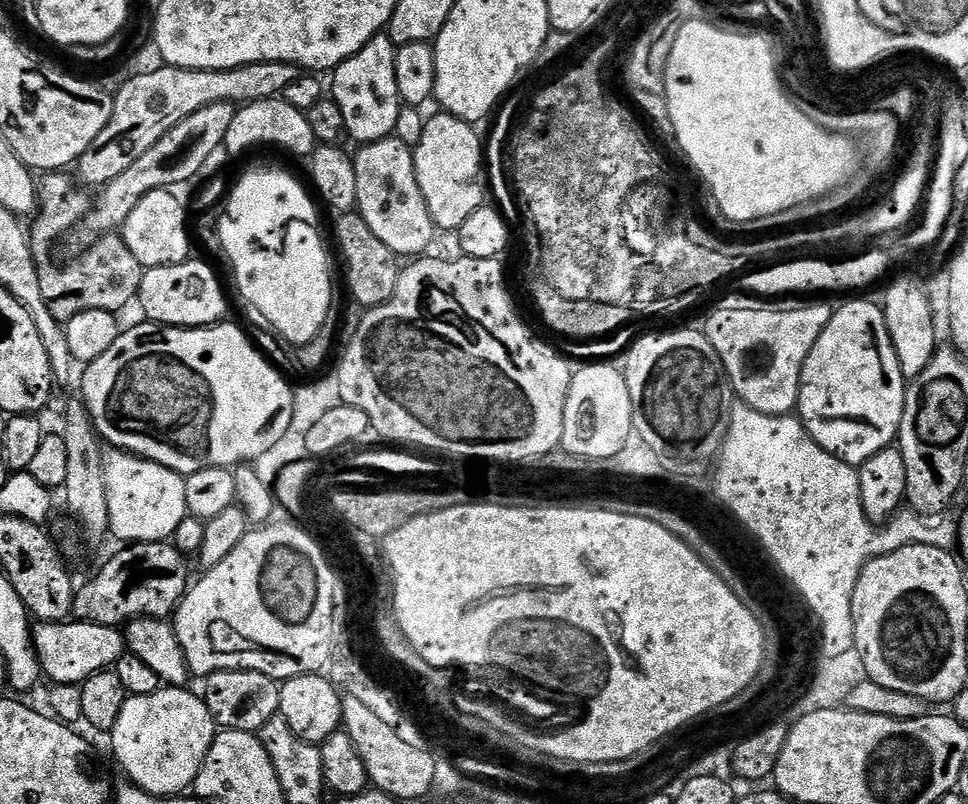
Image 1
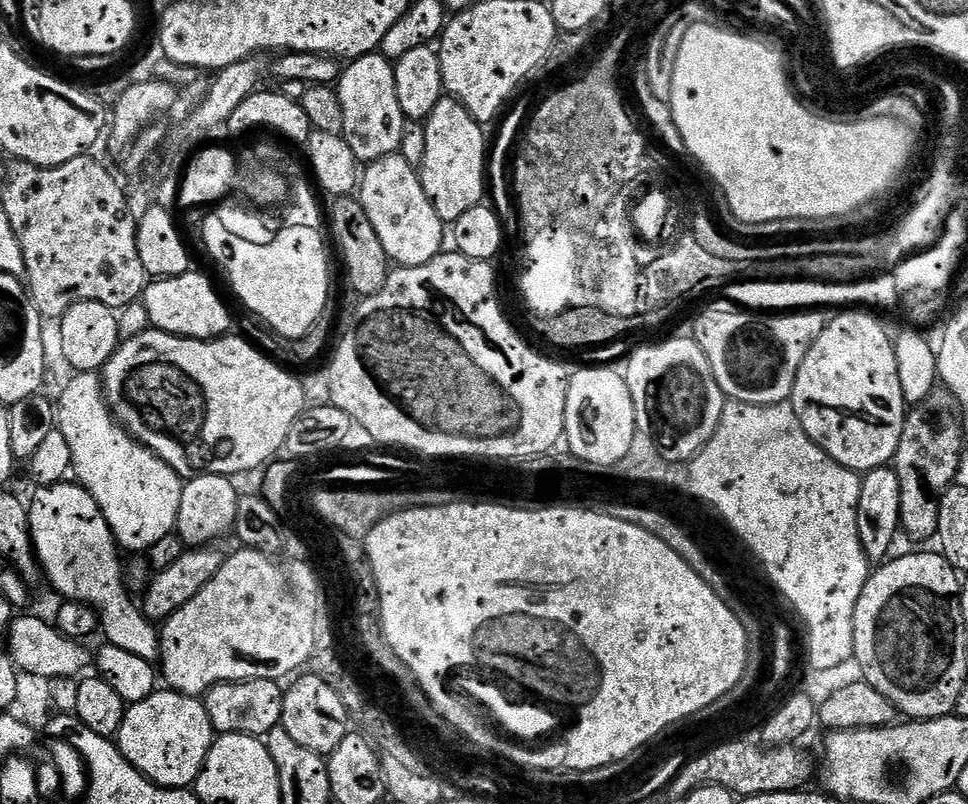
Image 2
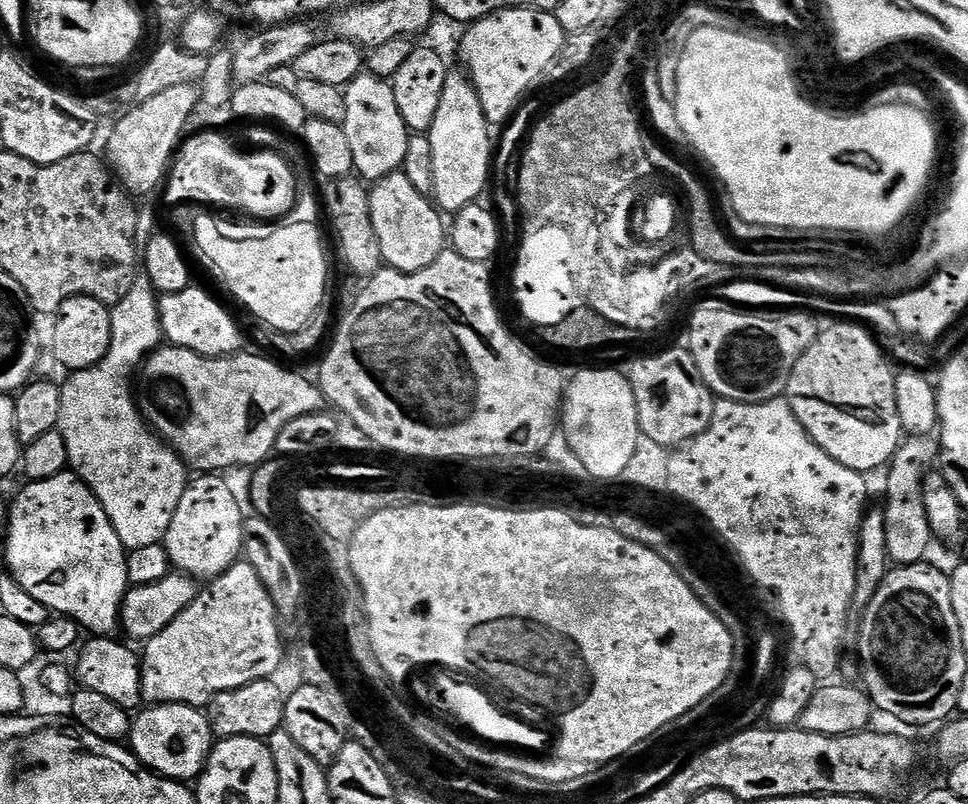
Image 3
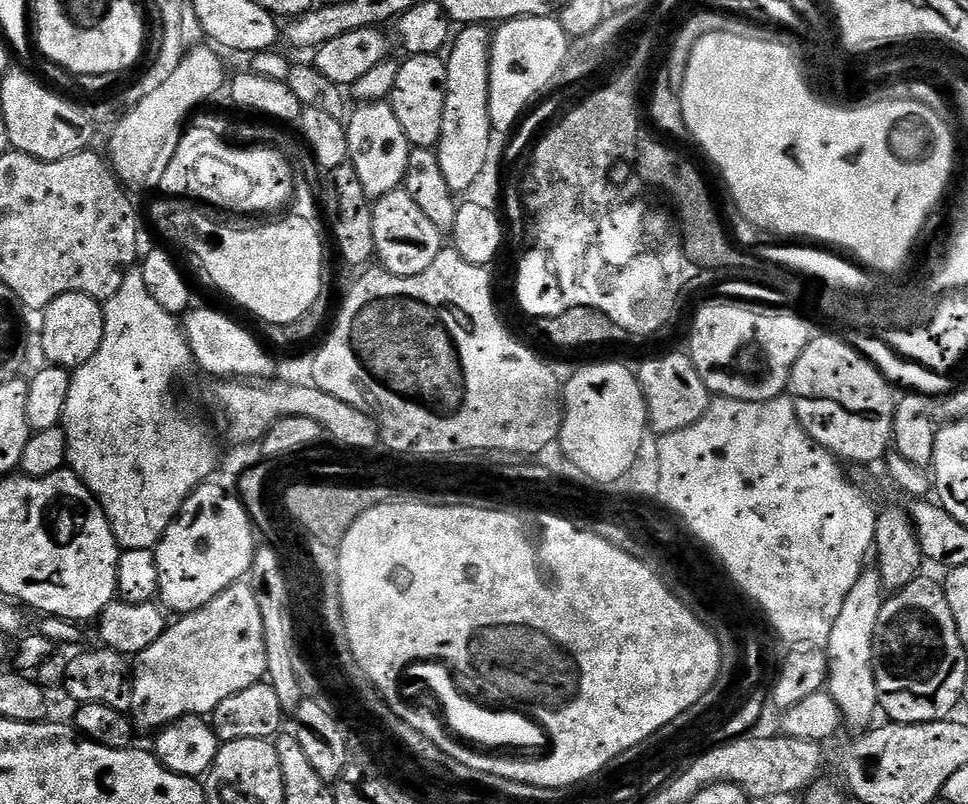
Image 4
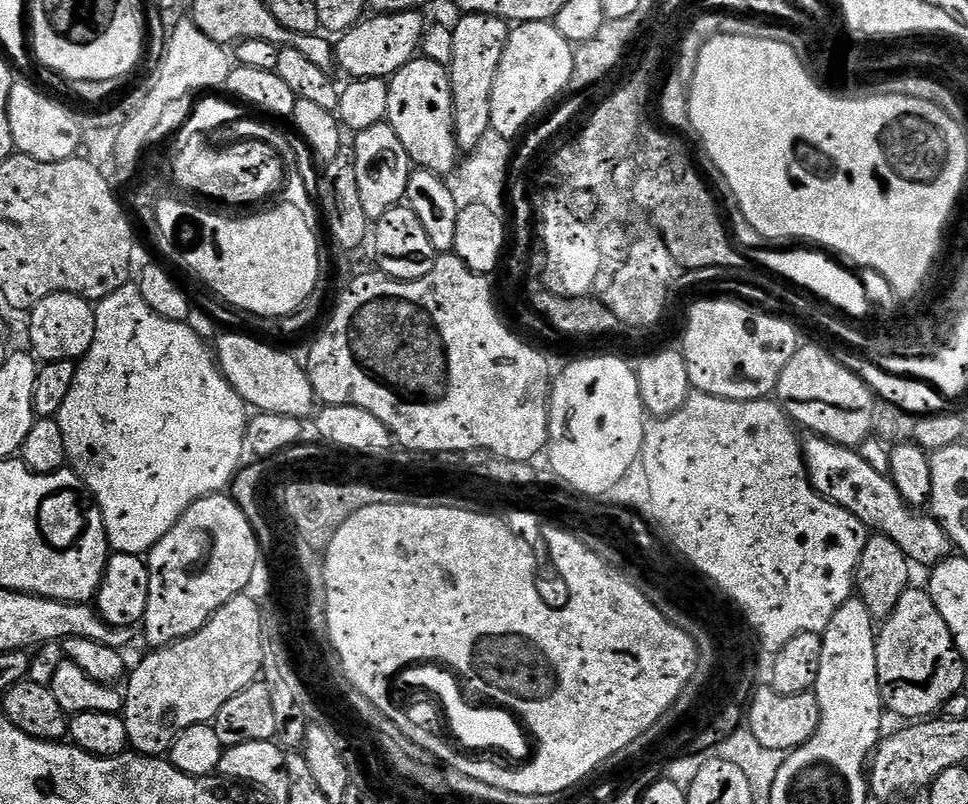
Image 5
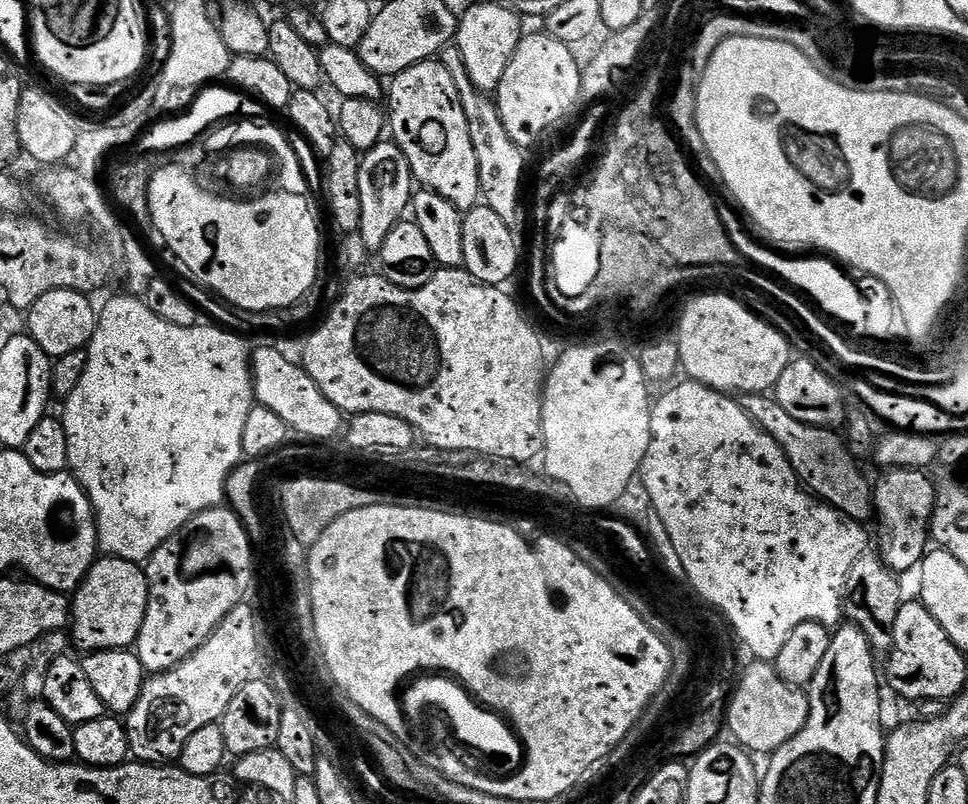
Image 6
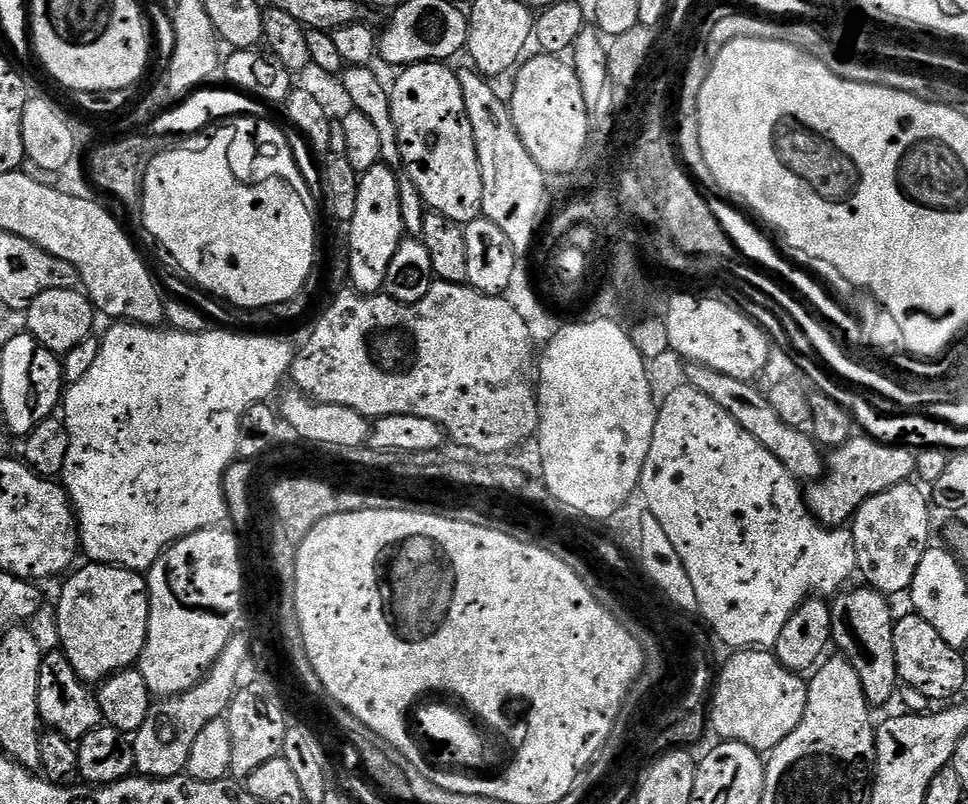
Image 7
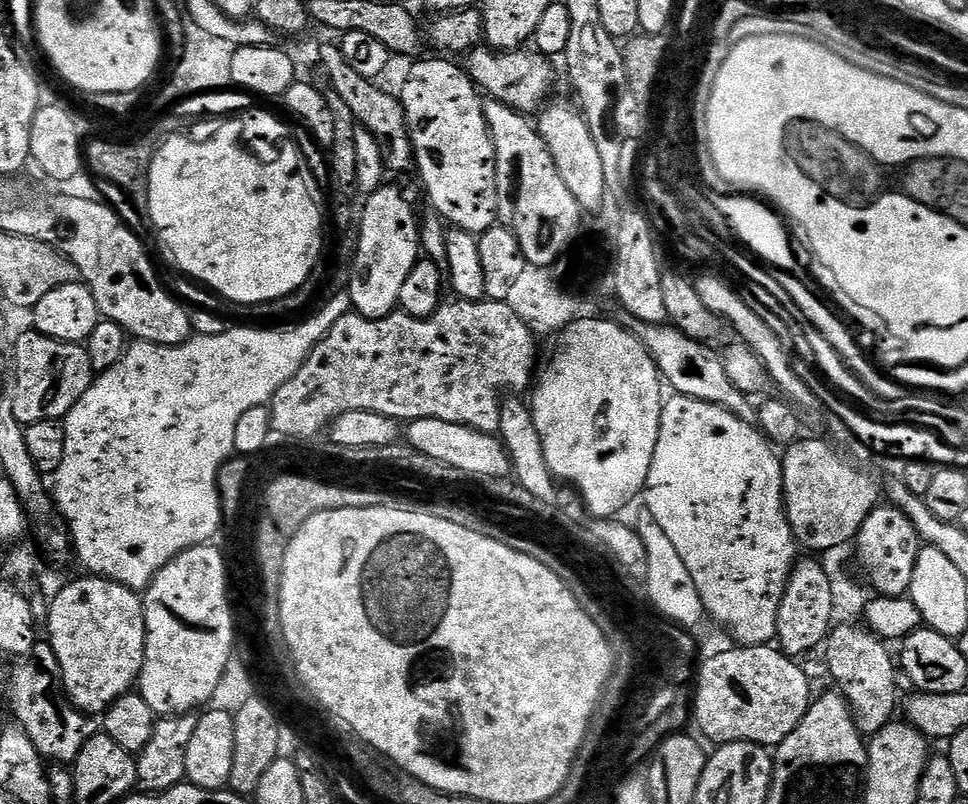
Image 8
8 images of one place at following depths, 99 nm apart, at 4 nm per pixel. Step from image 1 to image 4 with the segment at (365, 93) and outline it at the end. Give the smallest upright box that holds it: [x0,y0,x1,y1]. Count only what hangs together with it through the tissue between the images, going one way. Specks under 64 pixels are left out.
[346,103,413,198]

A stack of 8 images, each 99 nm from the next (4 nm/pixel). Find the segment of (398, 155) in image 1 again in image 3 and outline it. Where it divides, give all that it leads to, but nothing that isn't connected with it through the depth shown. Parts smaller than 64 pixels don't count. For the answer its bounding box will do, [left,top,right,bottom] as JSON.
[368,170,446,272]

